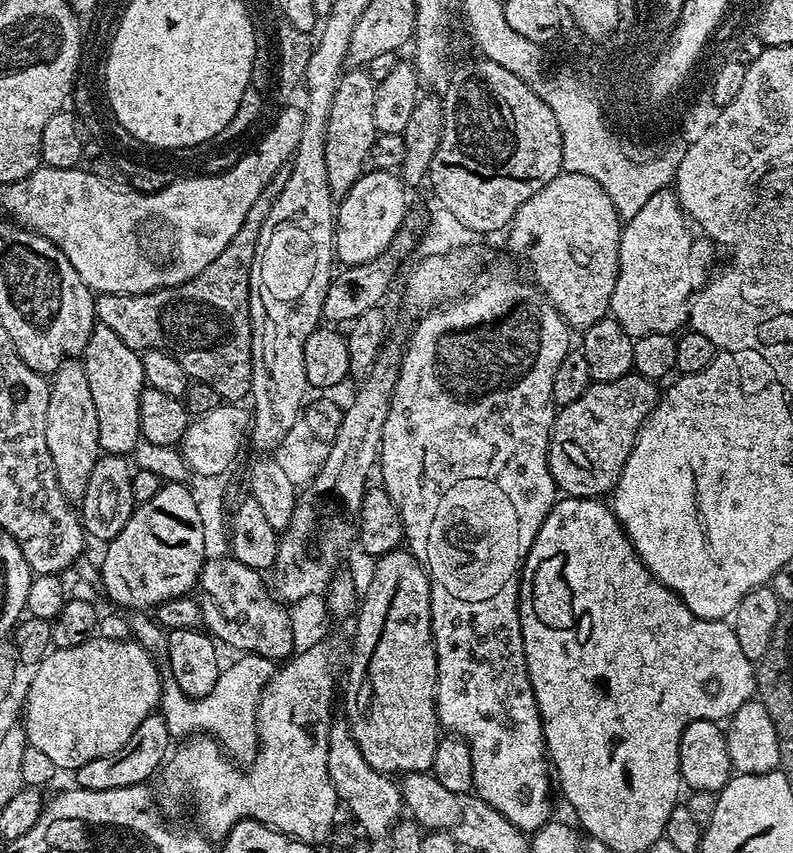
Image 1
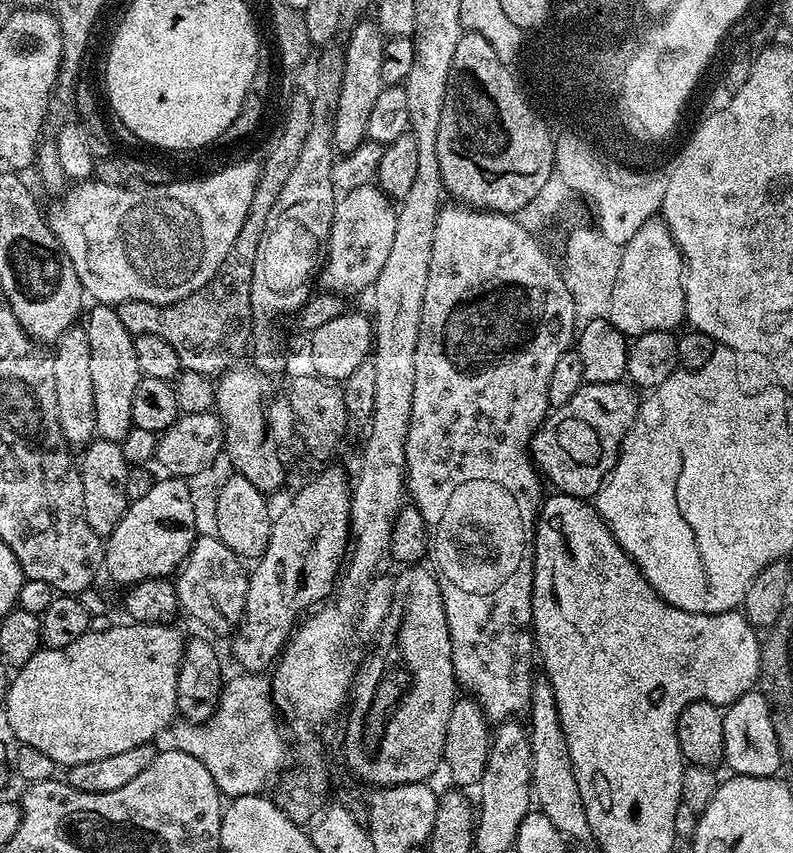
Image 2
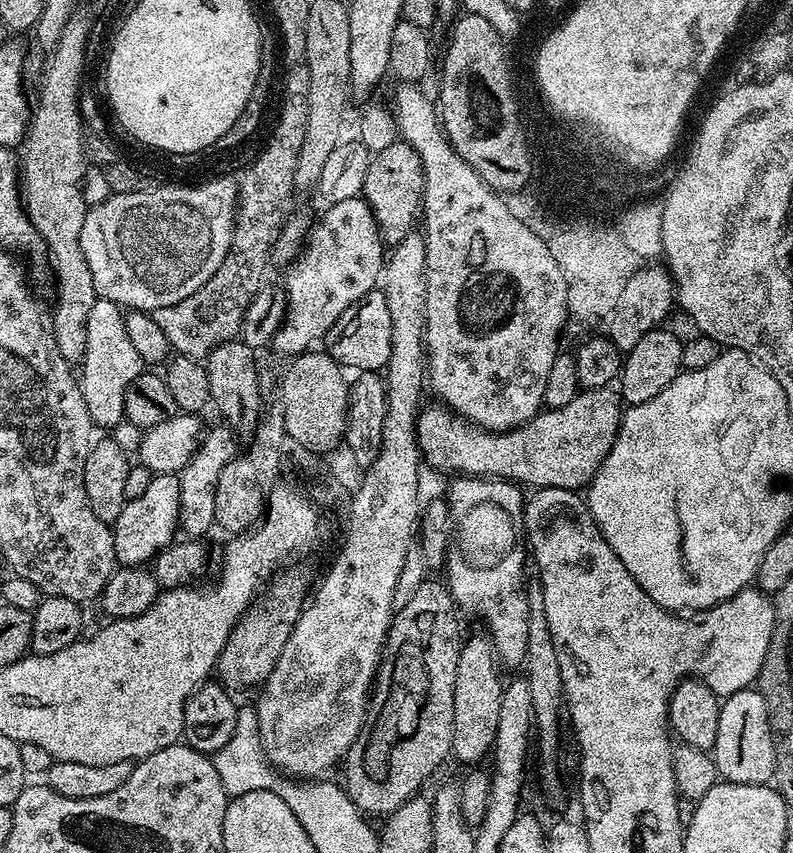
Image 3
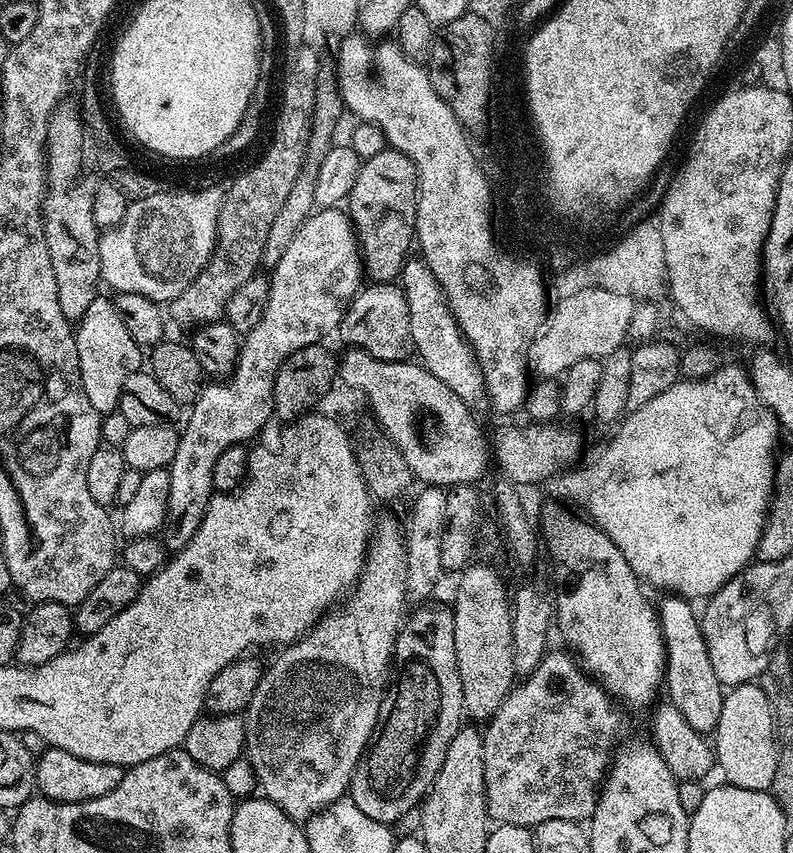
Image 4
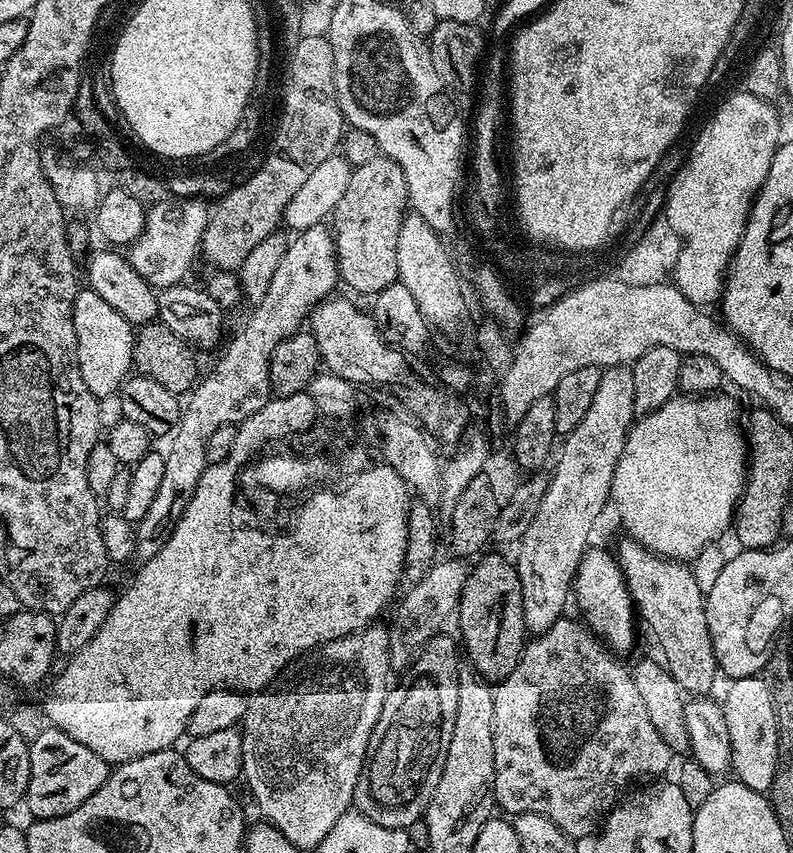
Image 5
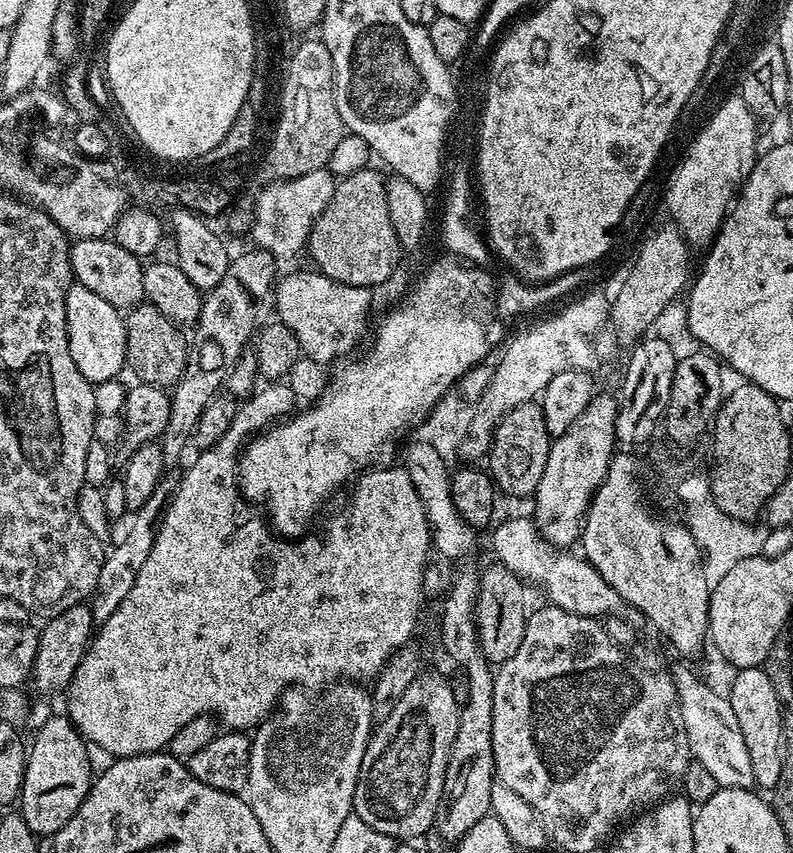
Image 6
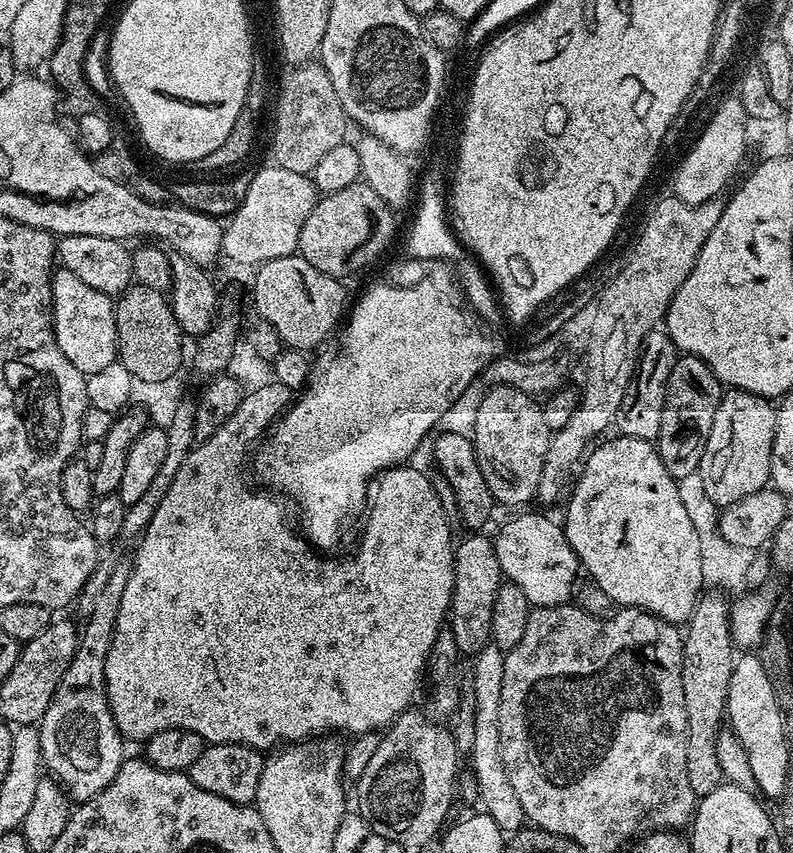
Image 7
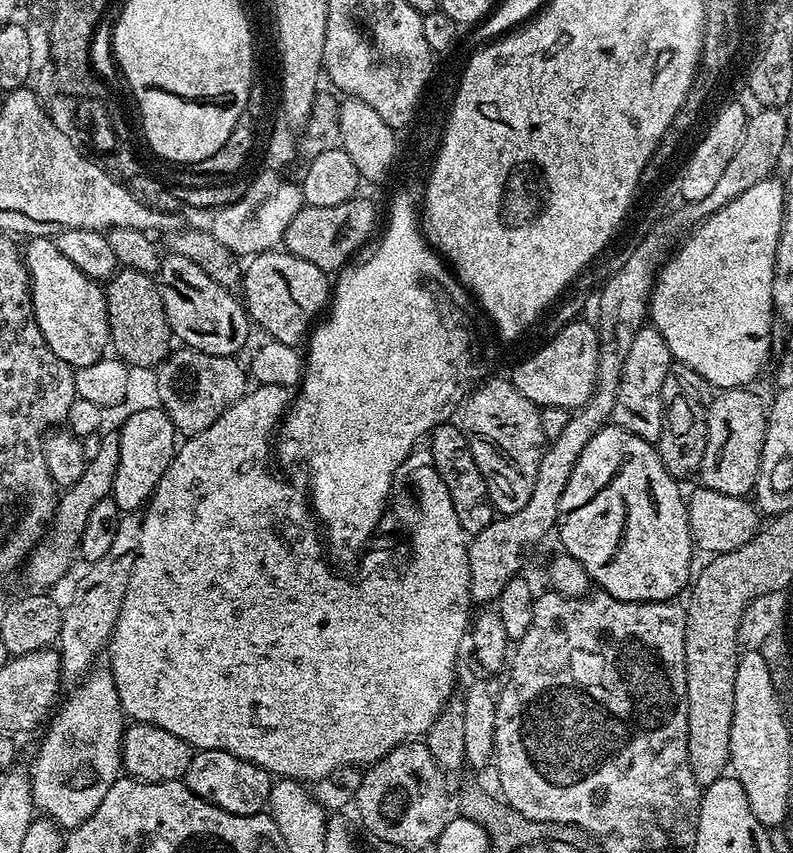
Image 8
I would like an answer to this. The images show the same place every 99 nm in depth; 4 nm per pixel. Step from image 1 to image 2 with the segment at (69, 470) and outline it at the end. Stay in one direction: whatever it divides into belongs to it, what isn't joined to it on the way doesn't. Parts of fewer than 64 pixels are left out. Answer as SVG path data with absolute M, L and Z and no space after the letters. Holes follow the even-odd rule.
M87 327L68 328L54 342L54 388L58 394L58 422L69 445L87 446L96 436L94 418L94 381L90 375L90 338Z

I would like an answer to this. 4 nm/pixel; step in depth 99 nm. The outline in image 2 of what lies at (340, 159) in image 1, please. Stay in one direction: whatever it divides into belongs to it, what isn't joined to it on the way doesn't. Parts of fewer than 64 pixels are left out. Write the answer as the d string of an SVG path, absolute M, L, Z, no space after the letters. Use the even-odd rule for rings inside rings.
M364 19L356 22L361 22L361 24L353 26L352 37L349 38L348 45L342 48L344 73L332 120L332 142L335 151L340 154L354 150L358 145L364 143L368 134L366 122L370 122L370 110L373 108L378 94L385 87L382 82L382 50L385 37L375 19Z

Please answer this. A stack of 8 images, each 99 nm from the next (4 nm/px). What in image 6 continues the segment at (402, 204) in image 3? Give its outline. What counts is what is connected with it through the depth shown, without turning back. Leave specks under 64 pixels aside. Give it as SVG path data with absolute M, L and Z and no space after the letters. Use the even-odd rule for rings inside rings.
M369 166L358 174L343 177L337 183L326 210L318 214L308 235L307 255L312 255L315 267L323 276L350 286L375 289L396 272L402 249L390 226L390 210L386 207L386 176Z

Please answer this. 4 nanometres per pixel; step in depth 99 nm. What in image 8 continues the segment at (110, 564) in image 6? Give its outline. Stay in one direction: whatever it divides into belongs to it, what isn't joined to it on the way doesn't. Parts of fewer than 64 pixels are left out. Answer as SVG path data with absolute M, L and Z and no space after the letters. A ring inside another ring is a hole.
M107 655L97 656L77 684L80 685L68 697L63 697L64 705L62 700L55 709L52 726L36 756L36 765L30 768L35 807L64 830L86 822L98 810L102 798L106 798L106 790L122 775L126 717L114 686L112 661Z

